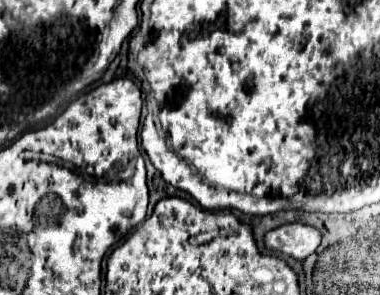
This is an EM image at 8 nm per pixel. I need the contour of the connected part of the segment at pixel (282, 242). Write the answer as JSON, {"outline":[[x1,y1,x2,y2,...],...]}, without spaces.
{"outline":[[283,224,265,234,265,248,281,252,295,260,305,260,317,250,321,232,307,224]]}

